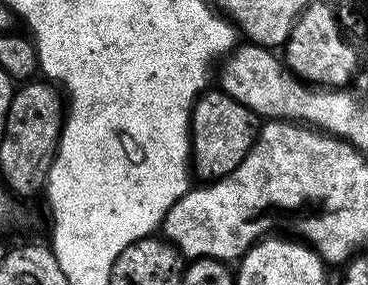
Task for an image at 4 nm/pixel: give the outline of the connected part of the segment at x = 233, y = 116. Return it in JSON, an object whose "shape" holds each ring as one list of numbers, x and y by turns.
{"shape":[[205,91,196,99,192,109,192,151,190,154,190,169,200,176,201,182,218,181,221,177,230,175,238,163,248,154,248,150,256,143,256,134,260,132,261,118,256,116,238,99,223,91]]}

